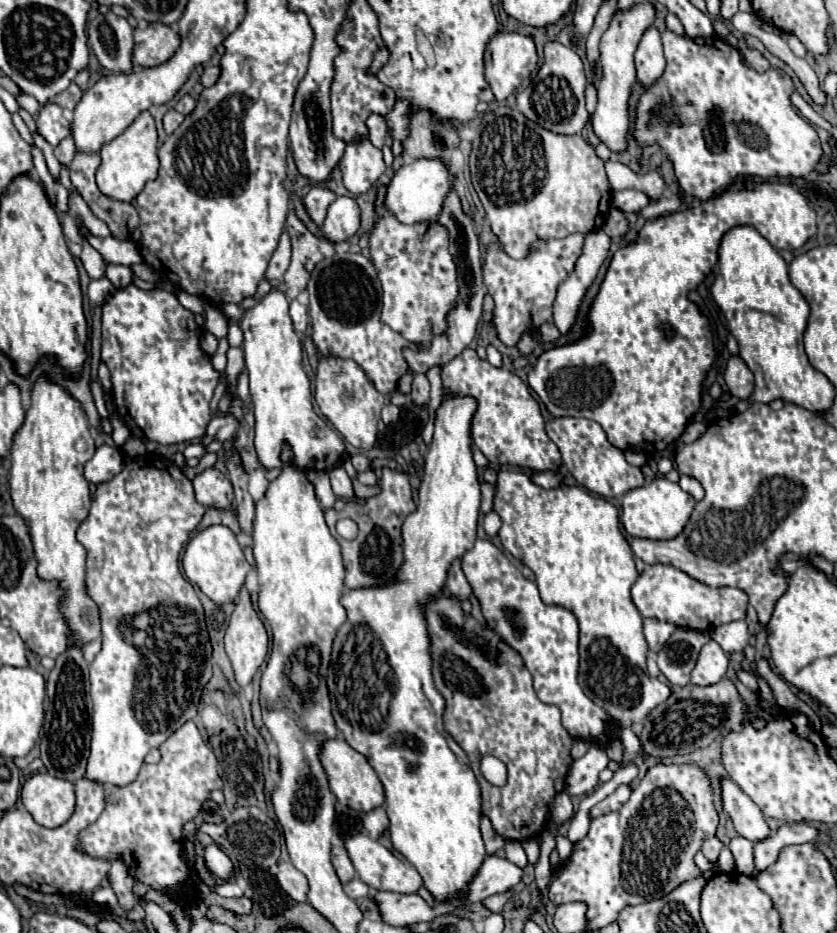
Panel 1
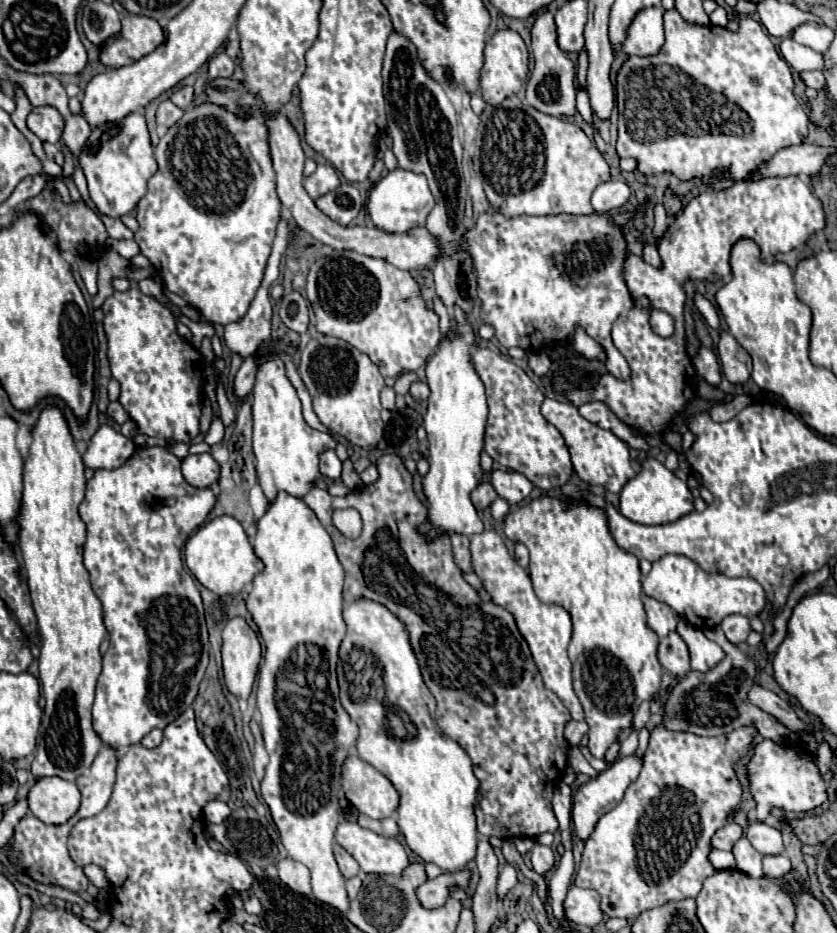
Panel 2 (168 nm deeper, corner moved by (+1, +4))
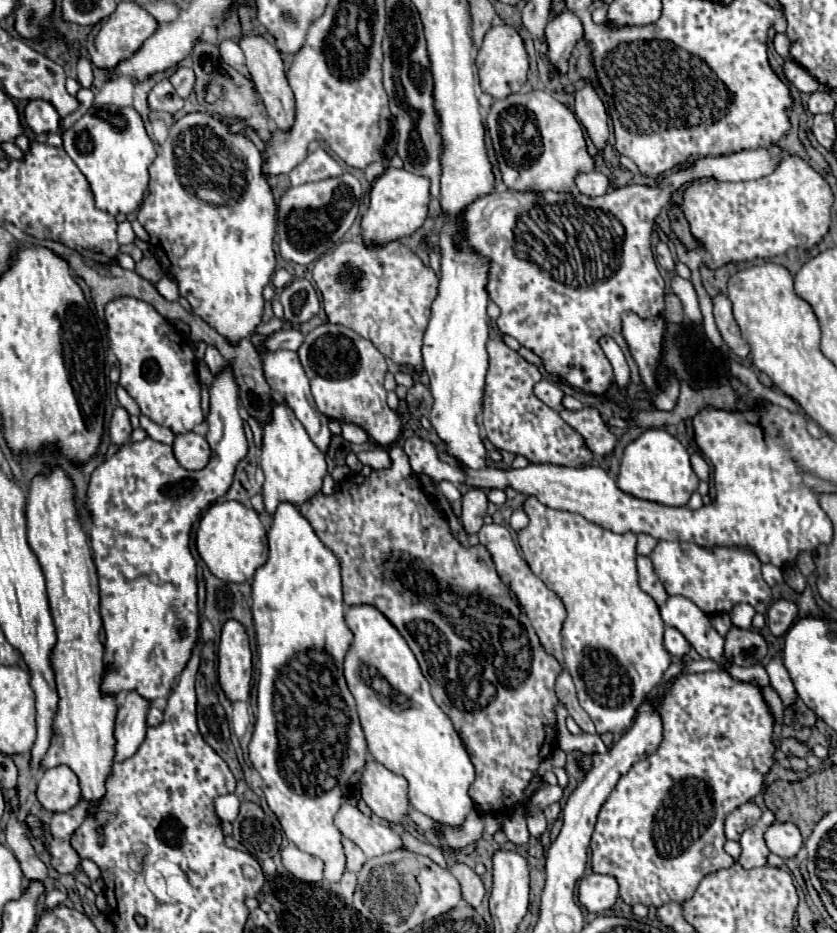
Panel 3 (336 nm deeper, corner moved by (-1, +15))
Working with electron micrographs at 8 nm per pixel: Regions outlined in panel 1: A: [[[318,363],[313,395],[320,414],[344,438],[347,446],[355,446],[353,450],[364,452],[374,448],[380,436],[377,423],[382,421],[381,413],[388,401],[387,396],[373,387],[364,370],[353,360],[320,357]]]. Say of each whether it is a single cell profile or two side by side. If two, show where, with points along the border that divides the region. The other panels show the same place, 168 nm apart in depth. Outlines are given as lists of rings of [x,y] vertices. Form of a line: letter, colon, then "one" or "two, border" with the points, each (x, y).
A: one

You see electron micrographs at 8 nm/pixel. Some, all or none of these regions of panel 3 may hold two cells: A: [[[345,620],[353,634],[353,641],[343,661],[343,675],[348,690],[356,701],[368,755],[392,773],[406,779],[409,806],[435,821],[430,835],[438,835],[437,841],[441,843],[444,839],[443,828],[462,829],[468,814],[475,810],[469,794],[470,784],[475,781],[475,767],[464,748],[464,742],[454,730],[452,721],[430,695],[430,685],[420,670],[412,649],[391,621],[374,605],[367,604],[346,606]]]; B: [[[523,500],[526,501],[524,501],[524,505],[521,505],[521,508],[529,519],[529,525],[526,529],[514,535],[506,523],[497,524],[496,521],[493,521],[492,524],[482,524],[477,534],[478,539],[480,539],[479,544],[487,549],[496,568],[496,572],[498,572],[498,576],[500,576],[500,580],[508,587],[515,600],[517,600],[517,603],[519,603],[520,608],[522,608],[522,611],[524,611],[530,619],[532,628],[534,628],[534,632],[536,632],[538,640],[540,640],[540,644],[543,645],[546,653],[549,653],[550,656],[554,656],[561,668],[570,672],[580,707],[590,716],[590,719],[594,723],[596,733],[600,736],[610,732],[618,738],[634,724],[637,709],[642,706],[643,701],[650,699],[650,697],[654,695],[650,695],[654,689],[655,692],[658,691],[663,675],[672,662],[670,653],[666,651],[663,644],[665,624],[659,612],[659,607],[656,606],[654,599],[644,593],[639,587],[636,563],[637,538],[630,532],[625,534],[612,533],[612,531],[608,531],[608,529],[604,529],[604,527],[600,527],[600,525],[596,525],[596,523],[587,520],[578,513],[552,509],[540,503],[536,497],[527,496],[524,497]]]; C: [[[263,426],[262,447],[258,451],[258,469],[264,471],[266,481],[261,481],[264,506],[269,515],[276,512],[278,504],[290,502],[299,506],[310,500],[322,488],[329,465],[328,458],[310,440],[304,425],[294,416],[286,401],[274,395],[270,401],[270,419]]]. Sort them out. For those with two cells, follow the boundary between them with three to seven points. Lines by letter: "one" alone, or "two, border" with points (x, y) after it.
A: one
B: two, border (515, 535), (515, 542), (527, 566), (565, 606), (566, 617), (561, 629), (565, 668)
C: one

